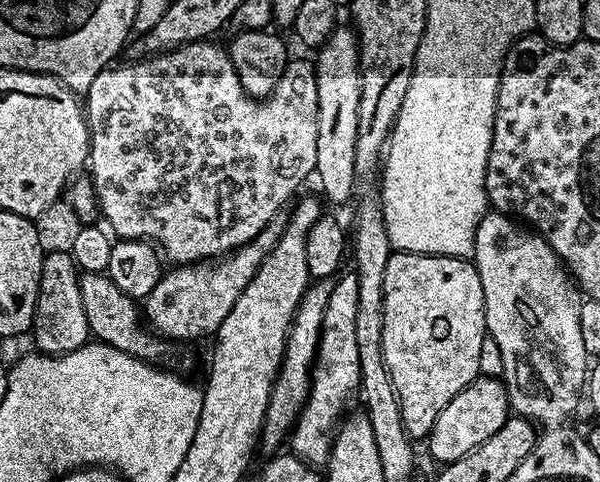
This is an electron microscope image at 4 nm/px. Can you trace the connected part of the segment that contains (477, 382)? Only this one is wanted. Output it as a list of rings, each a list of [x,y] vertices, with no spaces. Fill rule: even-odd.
[[[485,375],[475,377],[447,405],[443,405],[429,430],[430,453],[436,460],[449,463],[460,459],[468,455],[477,445],[484,443],[484,439],[496,435],[500,427],[504,427],[506,418],[511,416],[512,410],[510,399],[506,396],[505,384],[495,377]]]

